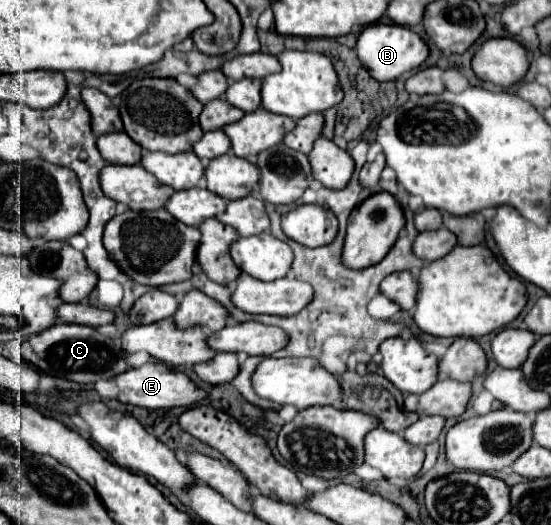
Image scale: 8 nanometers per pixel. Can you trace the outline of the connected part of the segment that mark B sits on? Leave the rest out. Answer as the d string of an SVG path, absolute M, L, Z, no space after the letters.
M371 24L367 26L357 40L357 56L361 60L361 64L369 70L369 74L375 80L395 80L401 74L421 66L425 62L425 58L429 56L429 48L427 44L419 38L419 34L411 32L405 26L397 26L397 24Z

